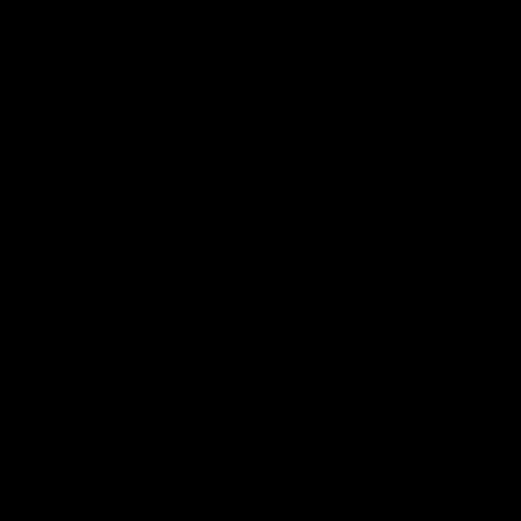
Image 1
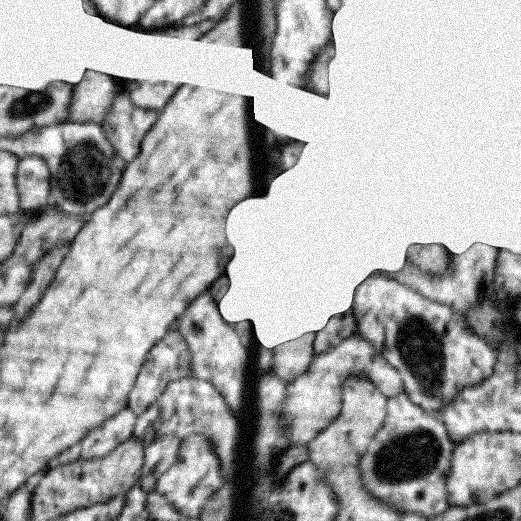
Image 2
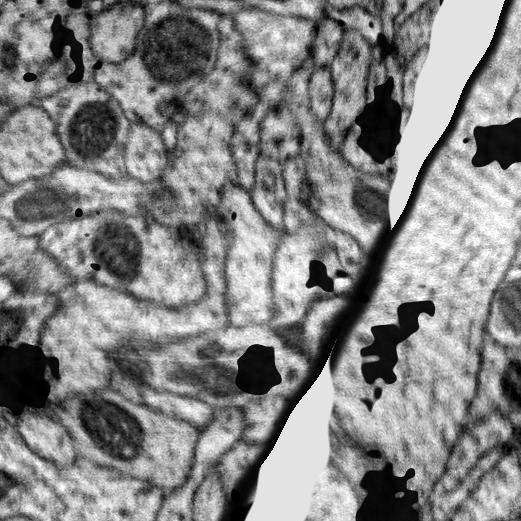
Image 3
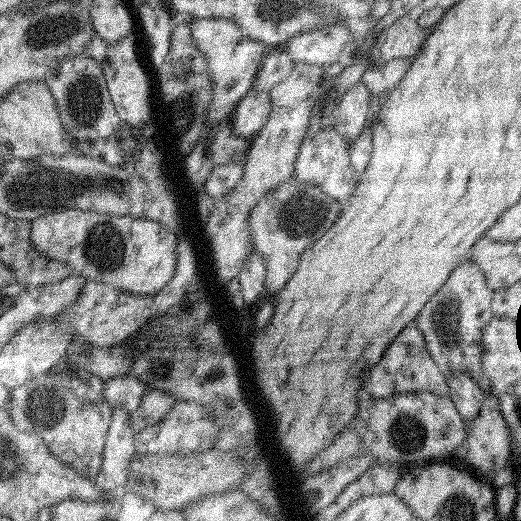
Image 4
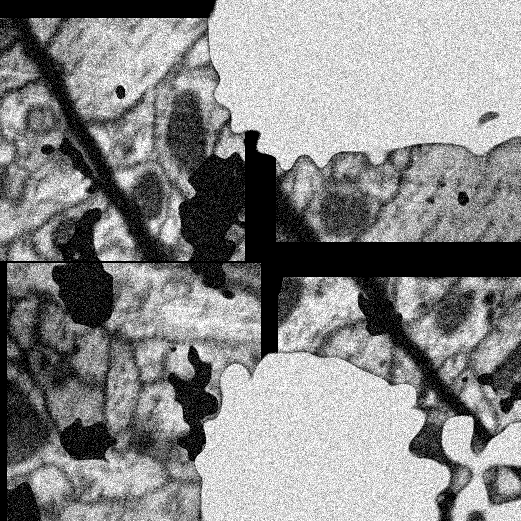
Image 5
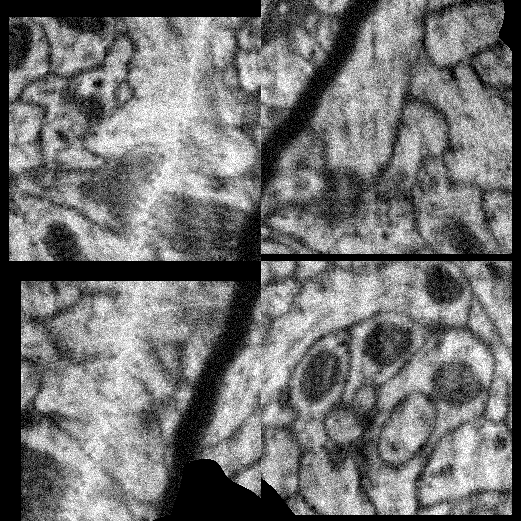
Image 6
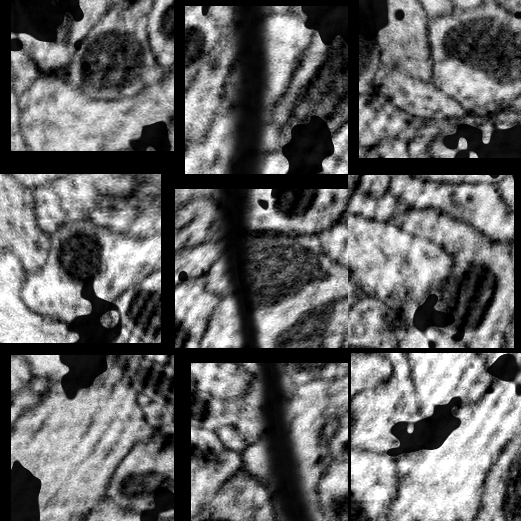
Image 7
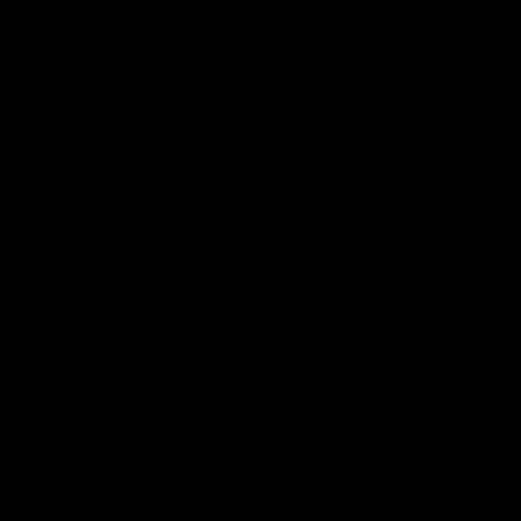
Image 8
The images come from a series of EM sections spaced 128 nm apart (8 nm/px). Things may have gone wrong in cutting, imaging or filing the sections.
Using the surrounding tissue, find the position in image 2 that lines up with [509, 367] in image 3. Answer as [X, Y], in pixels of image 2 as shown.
[121, 126]

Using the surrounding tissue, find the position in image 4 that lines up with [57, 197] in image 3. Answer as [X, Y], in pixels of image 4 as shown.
[42, 184]

